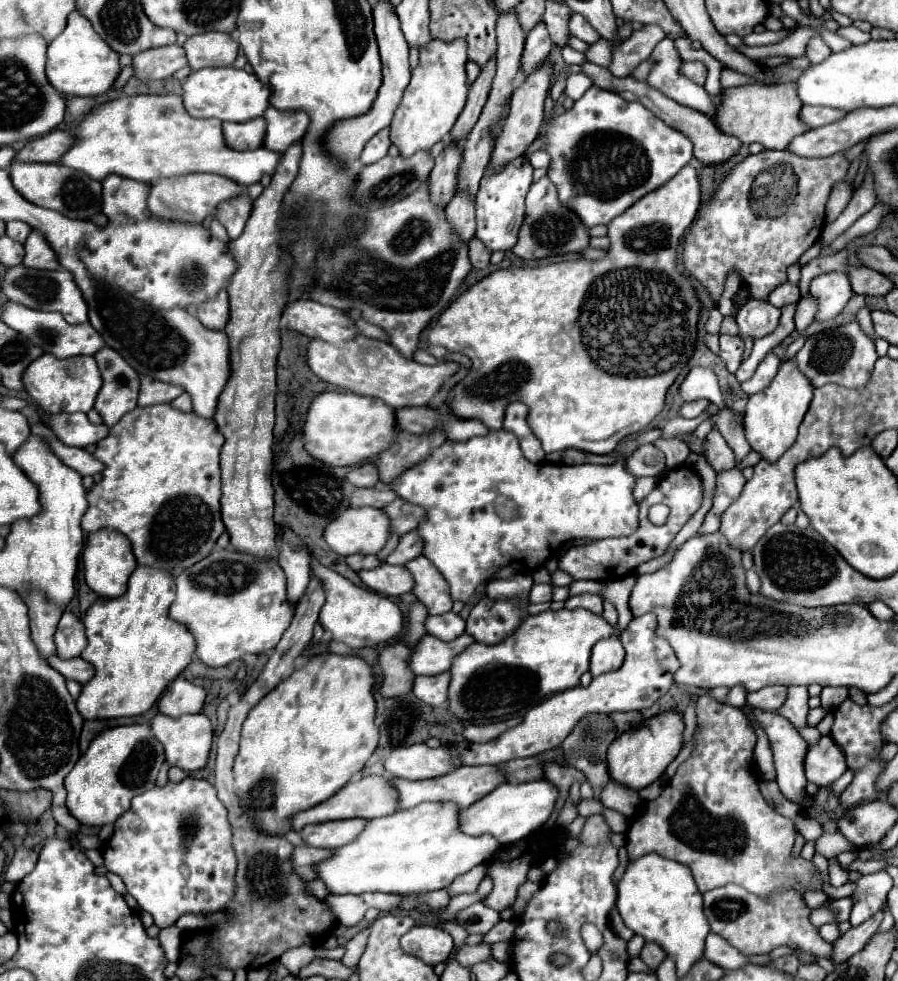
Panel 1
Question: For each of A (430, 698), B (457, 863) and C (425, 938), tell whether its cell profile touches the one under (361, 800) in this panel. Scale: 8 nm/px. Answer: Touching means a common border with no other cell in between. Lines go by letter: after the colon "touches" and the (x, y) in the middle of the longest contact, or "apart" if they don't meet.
A: apart
B: touches (381, 816)
C: apart

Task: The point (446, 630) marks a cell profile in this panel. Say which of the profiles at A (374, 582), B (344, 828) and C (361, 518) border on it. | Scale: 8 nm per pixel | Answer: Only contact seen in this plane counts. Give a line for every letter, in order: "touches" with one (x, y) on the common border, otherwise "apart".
A: apart
B: apart
C: apart

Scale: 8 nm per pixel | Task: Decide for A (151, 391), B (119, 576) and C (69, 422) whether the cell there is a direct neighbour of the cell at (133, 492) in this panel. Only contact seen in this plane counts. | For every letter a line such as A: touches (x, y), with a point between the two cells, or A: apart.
A: touches (153, 405)
B: touches (123, 536)
C: touches (103, 439)

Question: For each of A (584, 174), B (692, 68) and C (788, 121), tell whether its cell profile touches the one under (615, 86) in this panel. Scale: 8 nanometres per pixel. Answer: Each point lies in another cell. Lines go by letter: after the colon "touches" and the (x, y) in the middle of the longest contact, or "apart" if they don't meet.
A: touches (651, 112)
B: apart
C: touches (726, 133)

